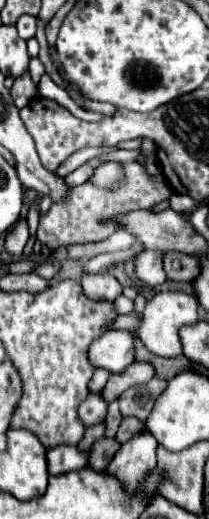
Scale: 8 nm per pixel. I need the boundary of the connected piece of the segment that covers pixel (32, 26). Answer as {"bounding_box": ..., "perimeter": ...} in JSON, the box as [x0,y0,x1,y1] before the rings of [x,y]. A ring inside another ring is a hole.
{"bounding_box":[16,16,36,40],"perimeter":[[[20,16],[20,20],[16,22],[16,28],[18,28],[20,38],[28,40],[28,38],[32,38],[34,32],[36,32],[36,18],[34,18],[34,16]]]}

